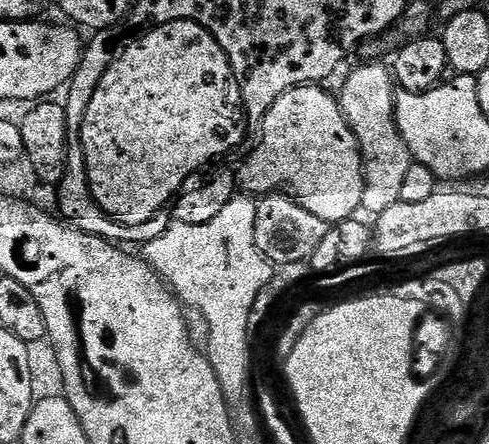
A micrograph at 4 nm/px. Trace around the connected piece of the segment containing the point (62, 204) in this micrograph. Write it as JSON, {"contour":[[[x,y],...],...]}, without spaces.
{"contour":[[[114,28],[104,29],[96,32],[92,41],[88,40],[83,46],[83,58],[79,61],[77,71],[72,75],[69,84],[66,86],[67,101],[65,108],[67,110],[67,162],[63,168],[63,174],[57,182],[59,188],[59,209],[68,222],[82,227],[95,233],[98,237],[105,238],[112,243],[122,243],[127,247],[141,247],[145,243],[161,235],[166,228],[169,228],[173,222],[170,212],[164,211],[155,214],[147,221],[138,223],[124,223],[122,220],[108,217],[94,201],[91,200],[91,190],[87,187],[87,165],[83,162],[83,144],[81,143],[81,127],[83,126],[83,116],[89,107],[89,99],[97,91],[99,81],[105,75],[105,71],[111,66],[113,58],[116,56]]]}

